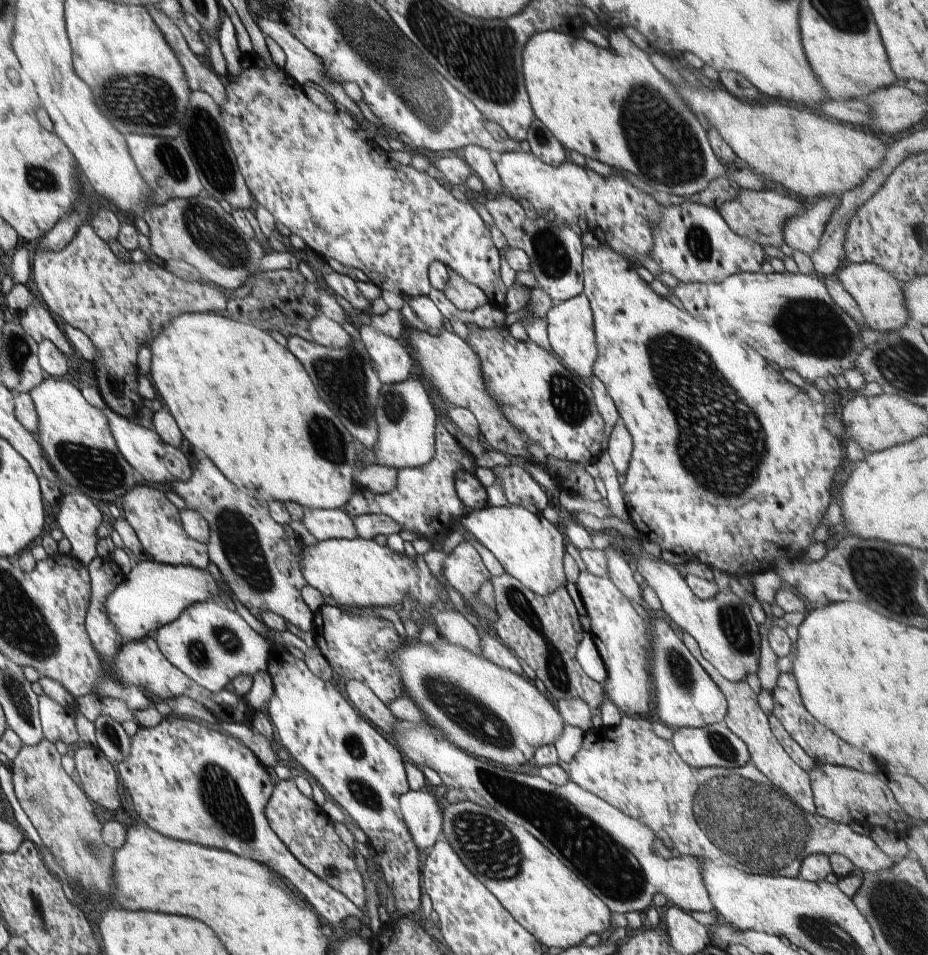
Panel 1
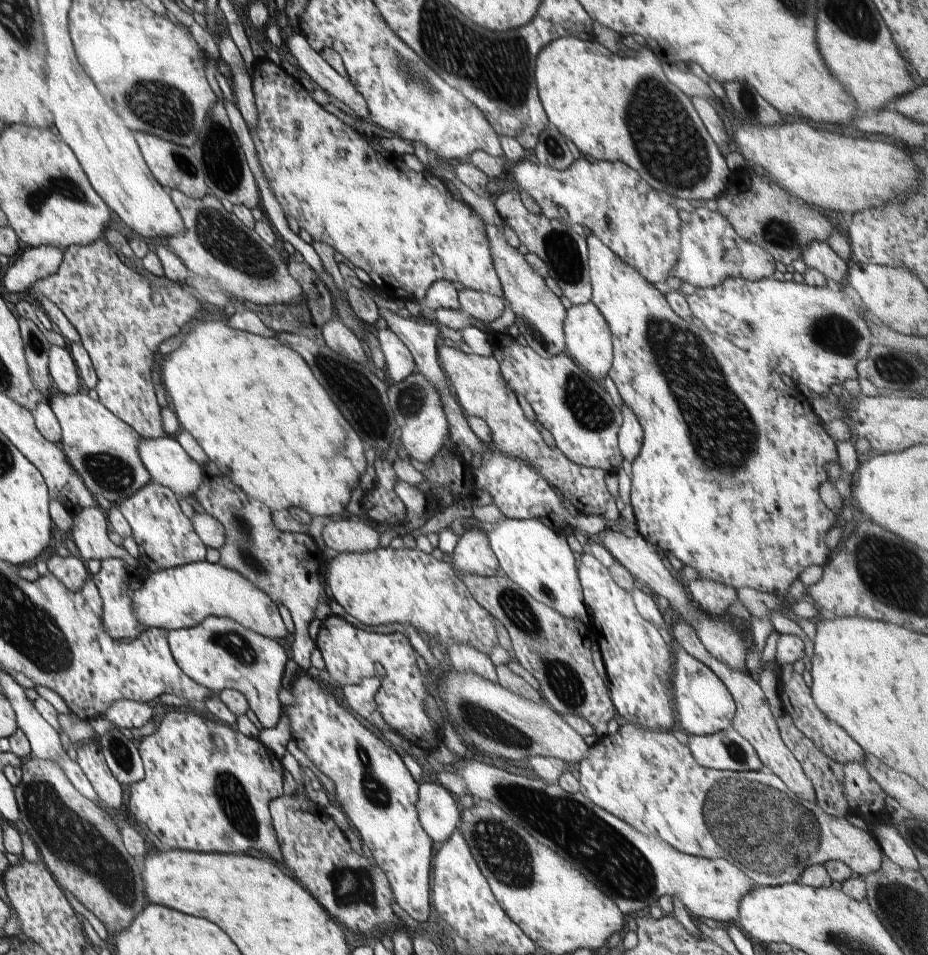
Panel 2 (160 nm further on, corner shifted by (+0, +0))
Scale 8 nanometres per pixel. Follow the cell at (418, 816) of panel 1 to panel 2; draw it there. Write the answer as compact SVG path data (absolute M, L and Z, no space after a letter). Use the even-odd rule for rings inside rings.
M438 782L419 784L416 804L418 820L432 842L438 842L439 845L459 828L460 810L450 793Z

